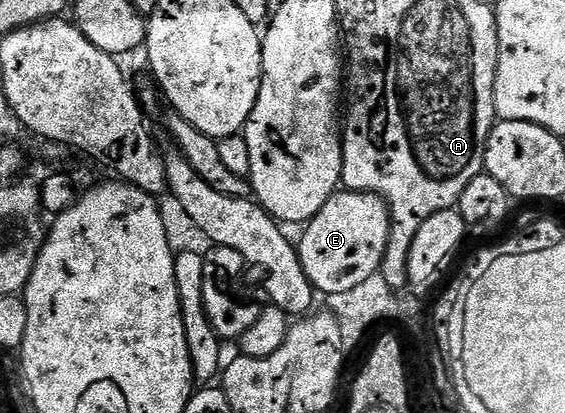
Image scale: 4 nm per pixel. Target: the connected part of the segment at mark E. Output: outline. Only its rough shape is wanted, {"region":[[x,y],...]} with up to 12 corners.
{"region":[[338,191],[304,226],[301,265],[318,294],[381,268],[389,208]]}

